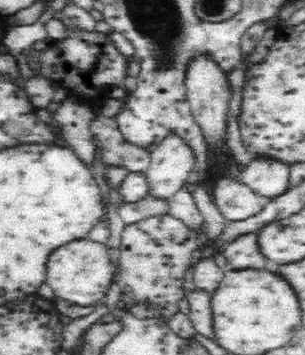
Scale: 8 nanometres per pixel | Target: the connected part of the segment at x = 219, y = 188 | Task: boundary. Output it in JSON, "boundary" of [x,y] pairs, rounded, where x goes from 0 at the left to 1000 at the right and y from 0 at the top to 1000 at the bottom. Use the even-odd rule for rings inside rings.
{"boundary":[[[741,499],[715,510],[695,538],[695,569],[748,628],[807,623],[816,611],[846,606],[862,586],[852,566],[859,555],[826,532]]]}

